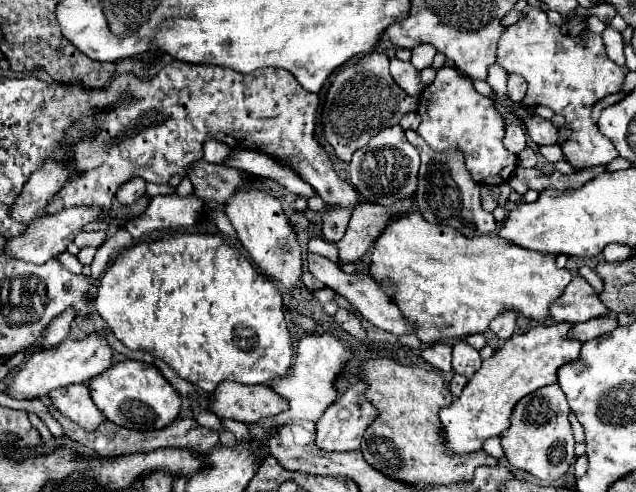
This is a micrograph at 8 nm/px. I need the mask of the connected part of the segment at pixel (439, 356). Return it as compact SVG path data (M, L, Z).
M433 344L421 352L423 360L441 372L451 372L451 344Z

